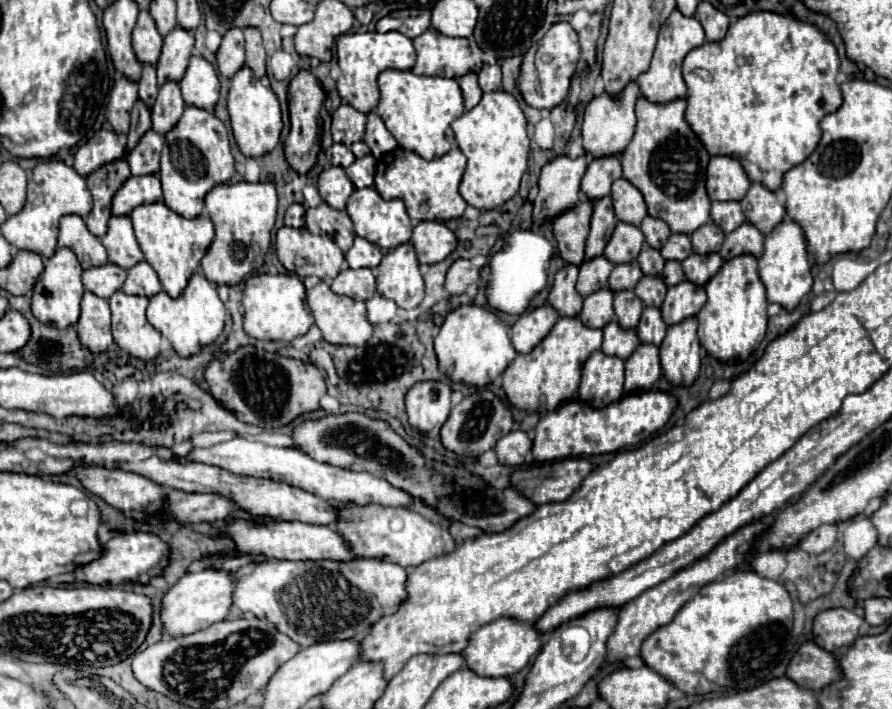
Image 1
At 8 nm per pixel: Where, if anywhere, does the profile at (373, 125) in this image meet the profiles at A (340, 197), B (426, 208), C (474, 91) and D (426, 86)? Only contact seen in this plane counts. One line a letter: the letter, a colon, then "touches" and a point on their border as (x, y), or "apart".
A: apart
B: touches (386, 153)
C: apart
D: touches (387, 128)

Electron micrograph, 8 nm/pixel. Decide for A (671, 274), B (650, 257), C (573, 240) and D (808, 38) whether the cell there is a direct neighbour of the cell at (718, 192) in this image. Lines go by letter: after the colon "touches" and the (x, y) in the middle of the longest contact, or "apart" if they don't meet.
A: apart
B: apart
C: apart
D: touches (738, 160)

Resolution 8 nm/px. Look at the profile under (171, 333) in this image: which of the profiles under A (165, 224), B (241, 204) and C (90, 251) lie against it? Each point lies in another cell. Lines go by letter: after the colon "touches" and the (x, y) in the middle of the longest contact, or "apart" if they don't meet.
A: touches (183, 288)
B: touches (207, 278)
C: apart

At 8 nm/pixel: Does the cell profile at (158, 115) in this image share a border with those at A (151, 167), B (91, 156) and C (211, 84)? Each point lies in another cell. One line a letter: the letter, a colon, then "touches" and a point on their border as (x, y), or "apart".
A: touches (157, 131)
B: apart
C: touches (181, 93)

